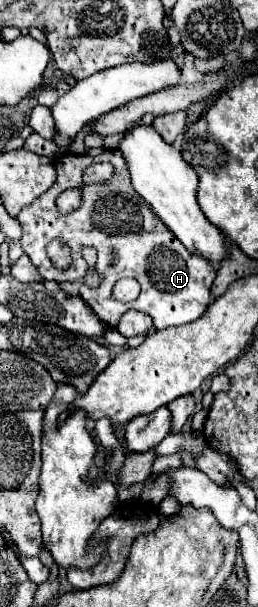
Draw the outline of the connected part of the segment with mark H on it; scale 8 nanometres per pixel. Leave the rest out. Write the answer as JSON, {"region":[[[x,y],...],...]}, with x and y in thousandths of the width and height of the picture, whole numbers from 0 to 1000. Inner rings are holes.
{"region":[[[403,247],[388,257],[364,260],[248,254],[217,264],[217,283],[225,283],[217,303],[62,356],[62,362],[85,369],[78,402],[171,461],[217,465],[318,461],[341,442],[318,422],[318,409],[357,405],[380,415],[372,442],[395,451],[395,471],[372,478],[318,471],[310,488],[411,537],[442,540],[465,521],[512,507],[581,517],[605,544],[736,534],[798,514],[806,501],[822,498],[814,474],[837,458],[837,442],[783,422],[729,415],[721,405],[620,366],[620,359],[589,349],[589,343],[519,316],[488,280],[488,267],[457,247]],[[372,267],[426,267],[442,273],[442,290],[403,303],[326,303],[318,300],[326,280]],[[287,306],[318,306],[318,336],[302,346],[240,356],[217,349],[217,320]],[[209,392],[248,395],[279,409],[287,435],[256,448],[217,445],[178,422],[171,409]],[[434,409],[450,409],[442,438],[426,435]],[[465,458],[519,458],[550,471],[543,488],[504,501],[465,501],[426,488],[434,471]]]}

